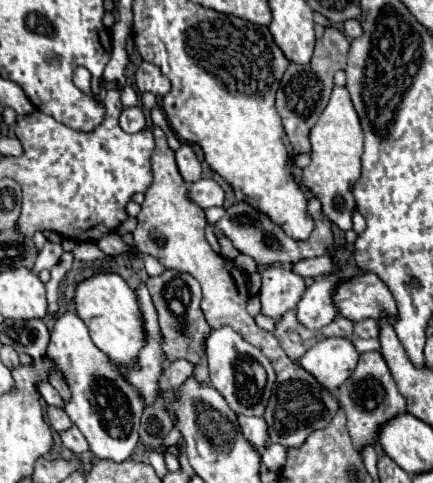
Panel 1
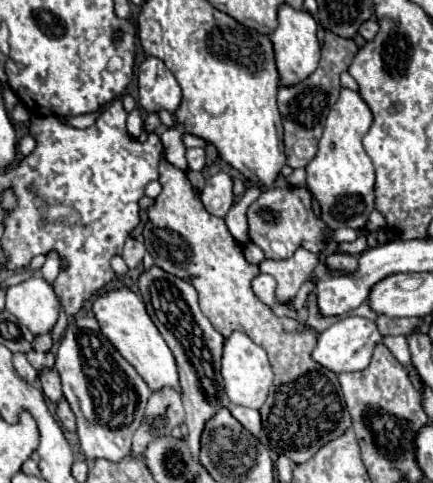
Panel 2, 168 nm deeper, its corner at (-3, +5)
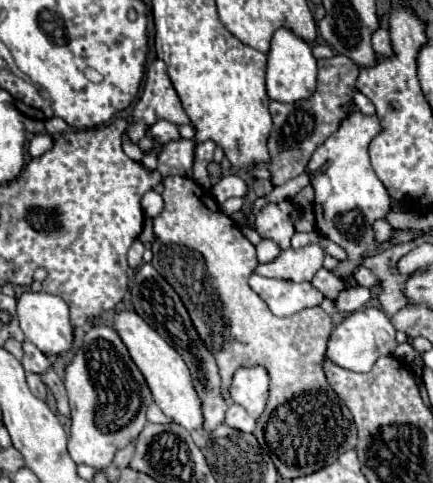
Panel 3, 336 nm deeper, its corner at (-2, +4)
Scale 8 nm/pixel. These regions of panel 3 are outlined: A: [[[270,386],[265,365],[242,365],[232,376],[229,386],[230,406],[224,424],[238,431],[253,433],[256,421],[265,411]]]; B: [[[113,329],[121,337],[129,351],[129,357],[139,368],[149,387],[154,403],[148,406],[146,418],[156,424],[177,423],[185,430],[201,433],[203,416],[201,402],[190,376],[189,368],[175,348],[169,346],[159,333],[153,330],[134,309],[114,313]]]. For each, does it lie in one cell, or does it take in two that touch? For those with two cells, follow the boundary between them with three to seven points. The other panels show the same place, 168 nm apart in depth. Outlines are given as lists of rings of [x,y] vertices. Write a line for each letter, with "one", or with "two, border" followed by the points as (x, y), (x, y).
A: two, border (231, 402), (238, 403), (256, 420)
B: two, border (153, 403), (164, 413), (174, 422)

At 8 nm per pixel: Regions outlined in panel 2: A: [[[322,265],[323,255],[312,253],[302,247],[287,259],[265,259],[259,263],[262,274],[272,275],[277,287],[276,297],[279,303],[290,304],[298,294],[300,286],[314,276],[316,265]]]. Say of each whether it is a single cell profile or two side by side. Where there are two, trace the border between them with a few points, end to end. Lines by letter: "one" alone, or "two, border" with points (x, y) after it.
A: one

